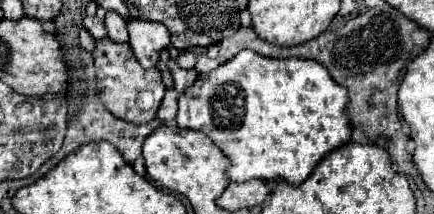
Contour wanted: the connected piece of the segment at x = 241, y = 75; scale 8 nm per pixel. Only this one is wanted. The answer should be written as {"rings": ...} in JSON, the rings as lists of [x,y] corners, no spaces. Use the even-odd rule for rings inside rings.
{"rings":[[[240,50],[216,70],[198,74],[196,82],[180,94],[176,124],[208,134],[222,154],[230,158],[226,176],[234,182],[260,178],[266,182],[286,180],[290,184],[300,184],[330,150],[350,140],[346,102],[348,92],[330,78],[320,62],[306,58],[262,58],[252,50]]]}

